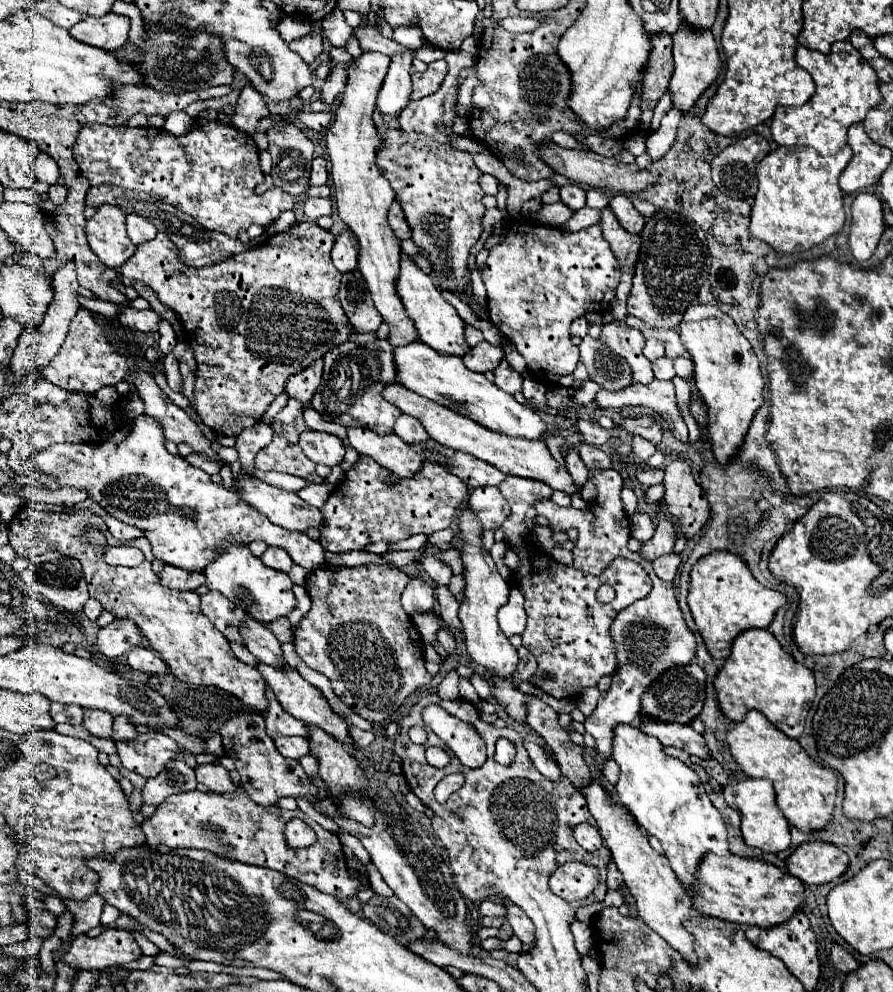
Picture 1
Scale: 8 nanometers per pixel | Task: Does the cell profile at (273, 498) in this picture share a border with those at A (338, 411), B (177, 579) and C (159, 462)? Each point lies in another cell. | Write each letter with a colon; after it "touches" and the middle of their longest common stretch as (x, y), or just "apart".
A: apart
B: apart
C: touches (266, 516)

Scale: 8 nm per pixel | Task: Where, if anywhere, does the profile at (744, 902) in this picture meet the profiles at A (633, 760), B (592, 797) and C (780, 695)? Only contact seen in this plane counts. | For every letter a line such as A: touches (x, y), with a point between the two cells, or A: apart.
A: touches (700, 864)
B: touches (691, 903)
C: apart

